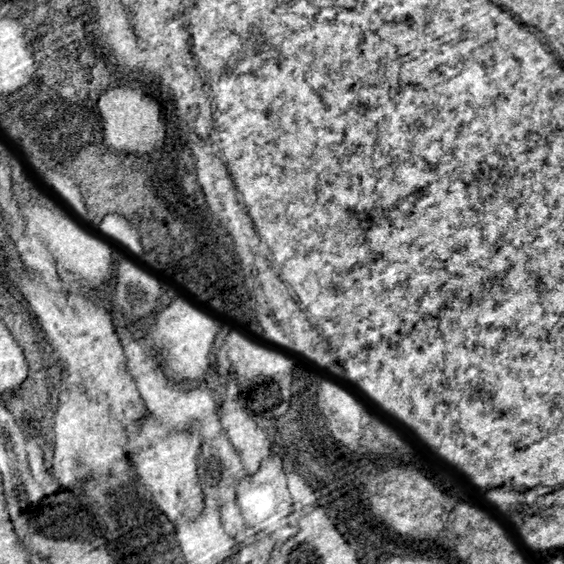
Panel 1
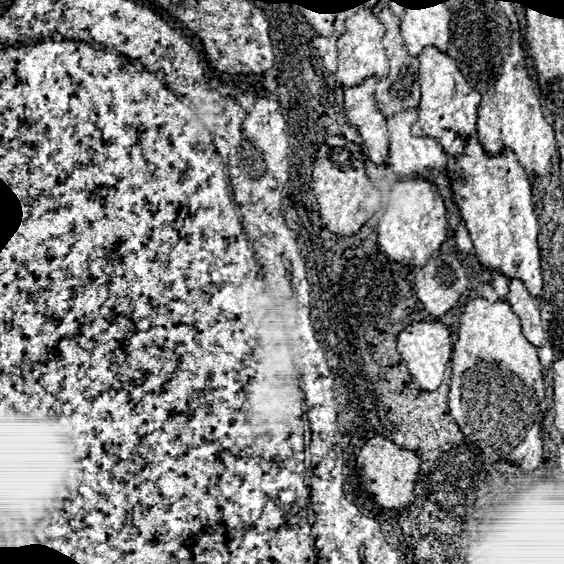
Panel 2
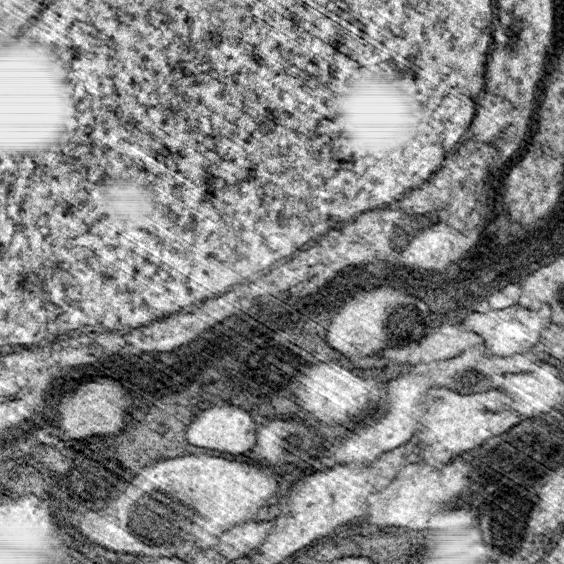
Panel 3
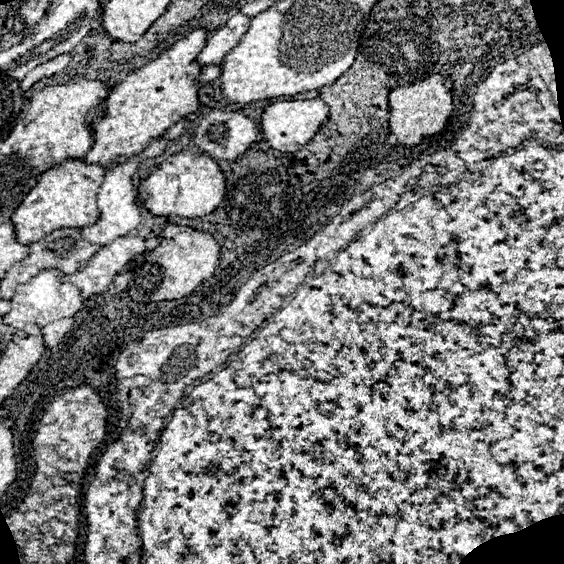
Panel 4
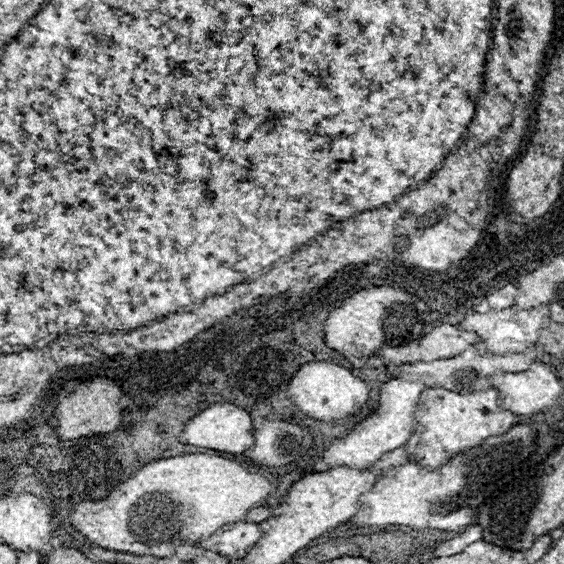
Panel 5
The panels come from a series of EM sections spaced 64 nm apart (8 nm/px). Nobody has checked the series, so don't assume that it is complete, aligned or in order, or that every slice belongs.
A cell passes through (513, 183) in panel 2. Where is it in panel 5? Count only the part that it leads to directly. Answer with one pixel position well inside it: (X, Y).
(314, 505)

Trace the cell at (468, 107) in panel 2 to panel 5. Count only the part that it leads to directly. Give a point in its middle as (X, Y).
(447, 423)

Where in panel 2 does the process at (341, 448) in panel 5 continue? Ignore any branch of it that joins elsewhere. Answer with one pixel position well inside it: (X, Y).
(409, 155)

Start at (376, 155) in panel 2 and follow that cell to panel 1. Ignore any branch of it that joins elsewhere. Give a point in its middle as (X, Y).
(251, 443)

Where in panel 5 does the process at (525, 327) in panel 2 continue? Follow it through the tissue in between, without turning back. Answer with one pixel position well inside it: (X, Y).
(233, 540)

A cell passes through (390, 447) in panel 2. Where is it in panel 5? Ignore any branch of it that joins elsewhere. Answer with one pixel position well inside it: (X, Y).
(83, 407)

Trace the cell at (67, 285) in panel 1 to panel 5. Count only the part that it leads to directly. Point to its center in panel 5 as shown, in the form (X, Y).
(260, 513)

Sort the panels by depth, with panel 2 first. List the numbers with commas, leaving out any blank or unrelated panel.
2, 4, 1, 3, 5

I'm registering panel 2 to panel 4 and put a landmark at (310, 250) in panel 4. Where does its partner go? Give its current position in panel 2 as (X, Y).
(300, 321)

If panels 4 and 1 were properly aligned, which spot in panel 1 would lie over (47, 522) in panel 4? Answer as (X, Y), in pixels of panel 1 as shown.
(486, 542)

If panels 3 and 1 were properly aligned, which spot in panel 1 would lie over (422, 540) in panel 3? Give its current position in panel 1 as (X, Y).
(45, 432)

